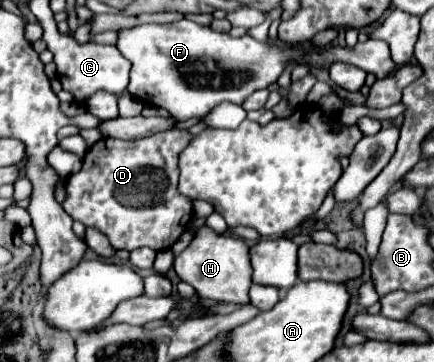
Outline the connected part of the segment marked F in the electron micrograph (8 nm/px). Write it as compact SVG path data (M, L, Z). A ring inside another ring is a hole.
M187 19L167 23L167 25L139 25L133 29L119 31L117 49L133 63L131 81L129 81L127 91L131 95L135 95L145 105L153 105L153 107L159 105L159 107L167 109L179 121L185 121L191 117L203 117L203 115L211 113L223 101L243 105L243 101L253 91L259 91L259 89L269 87L271 83L277 83L279 75L285 71L287 63L291 63L291 61L295 61L297 65L307 65L307 67L317 67L317 69L327 69L333 63L349 63L349 65L363 69L365 73L373 73L377 79L389 75L395 69L395 63L389 53L389 45L385 41L369 39L365 43L357 43L351 49L349 47L329 47L327 51L317 53L315 47L299 47L299 45L295 47L295 45L275 43L275 41L257 41L249 35L237 39L237 37L231 37L229 33L219 33L207 25L199 25L199 23L193 23Z

